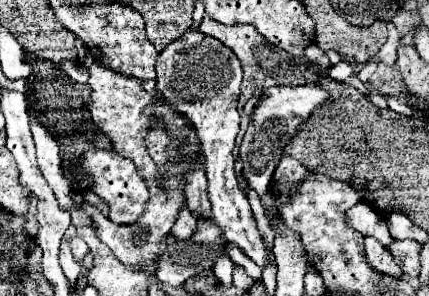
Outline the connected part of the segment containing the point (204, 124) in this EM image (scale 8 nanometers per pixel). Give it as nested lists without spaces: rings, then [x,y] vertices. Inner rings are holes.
[[[189,28],[181,38],[171,42],[159,52],[157,58],[157,90],[167,106],[181,112],[193,124],[197,138],[201,140],[201,154],[205,158],[207,194],[211,202],[211,216],[223,228],[227,240],[239,246],[257,266],[265,266],[269,256],[265,252],[263,238],[255,226],[255,218],[249,208],[247,196],[239,190],[233,172],[233,146],[239,132],[239,96],[243,68],[239,58],[217,38],[211,38],[195,28]]]

